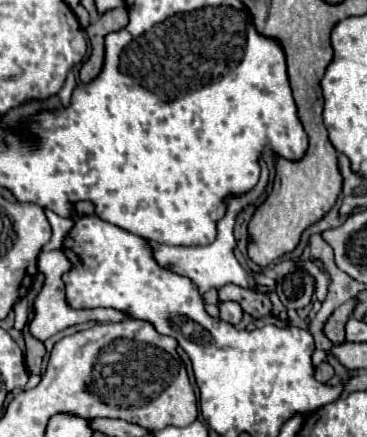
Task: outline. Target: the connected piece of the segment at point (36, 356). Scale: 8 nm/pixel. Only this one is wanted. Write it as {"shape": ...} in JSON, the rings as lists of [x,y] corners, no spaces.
{"shape":[[[23,329],[23,335],[25,335],[25,345],[27,345],[27,359],[25,359],[27,369],[29,369],[29,373],[39,375],[41,373],[41,361],[45,355],[45,345],[39,339],[35,339],[29,329]]]}

